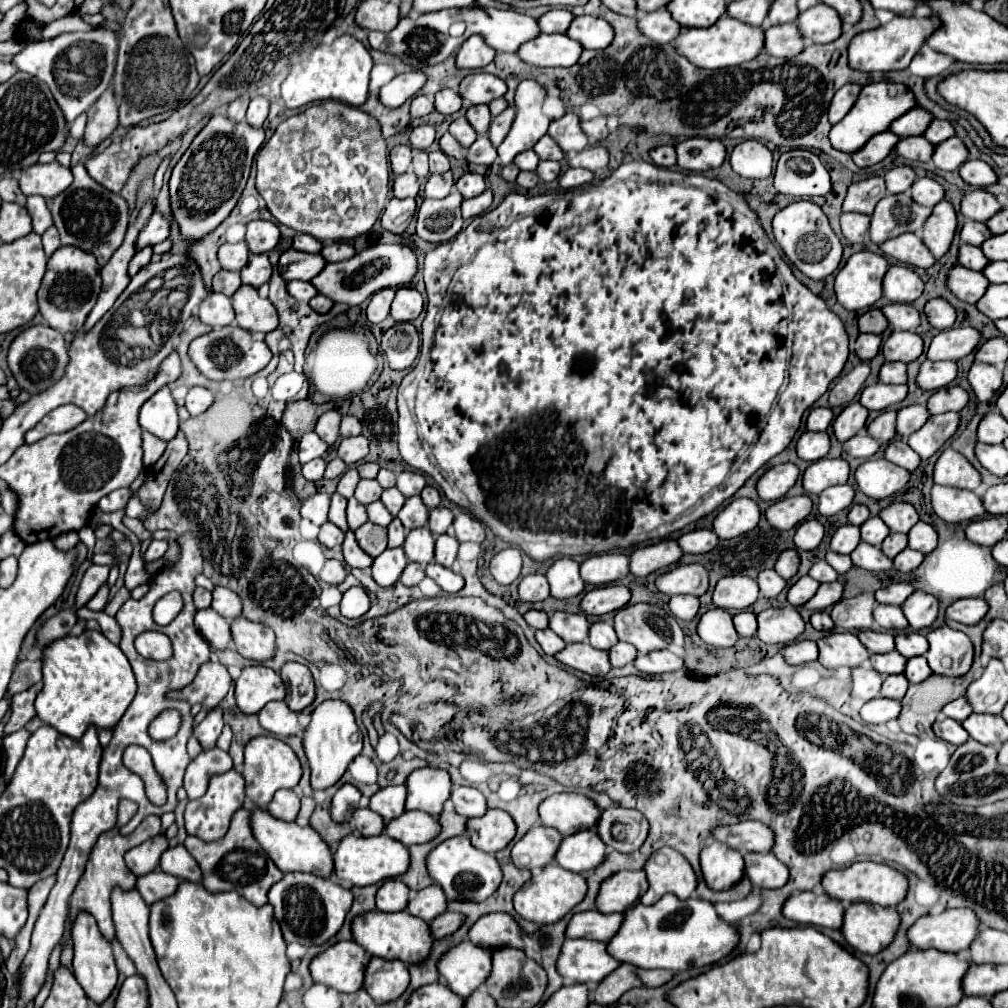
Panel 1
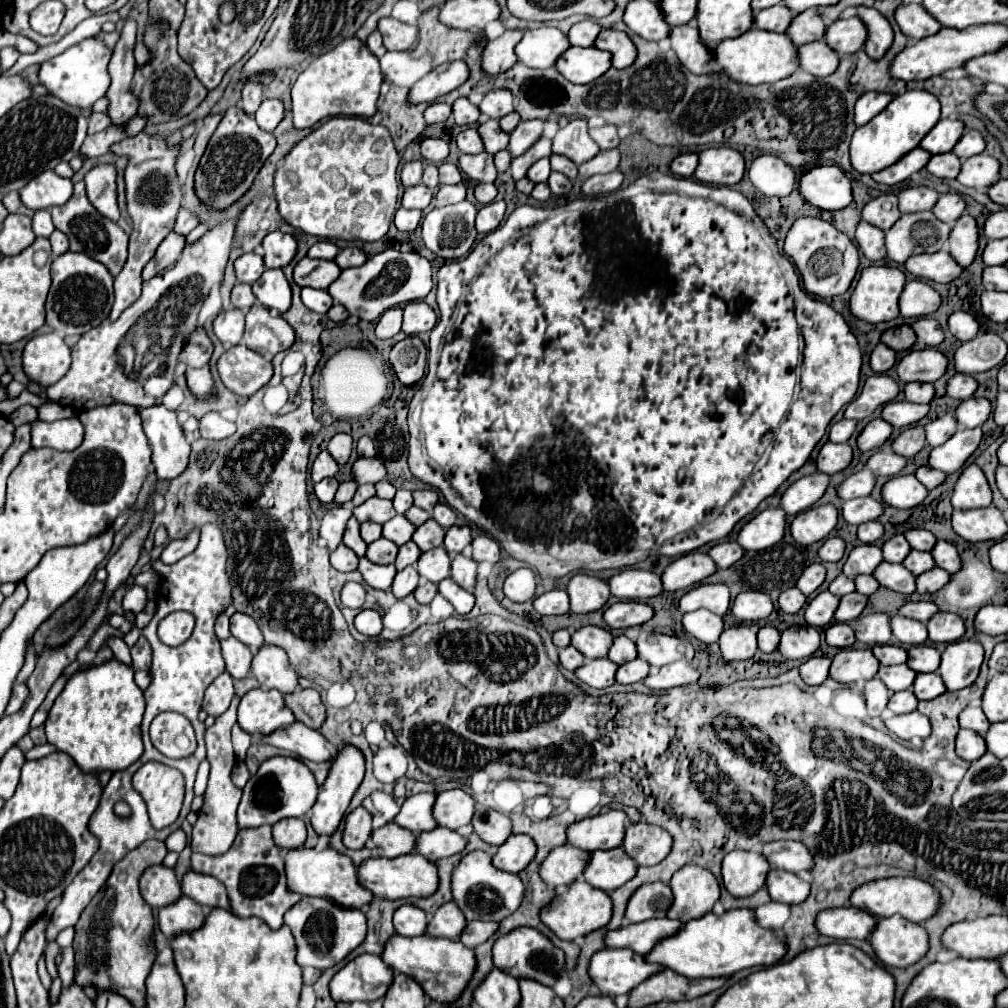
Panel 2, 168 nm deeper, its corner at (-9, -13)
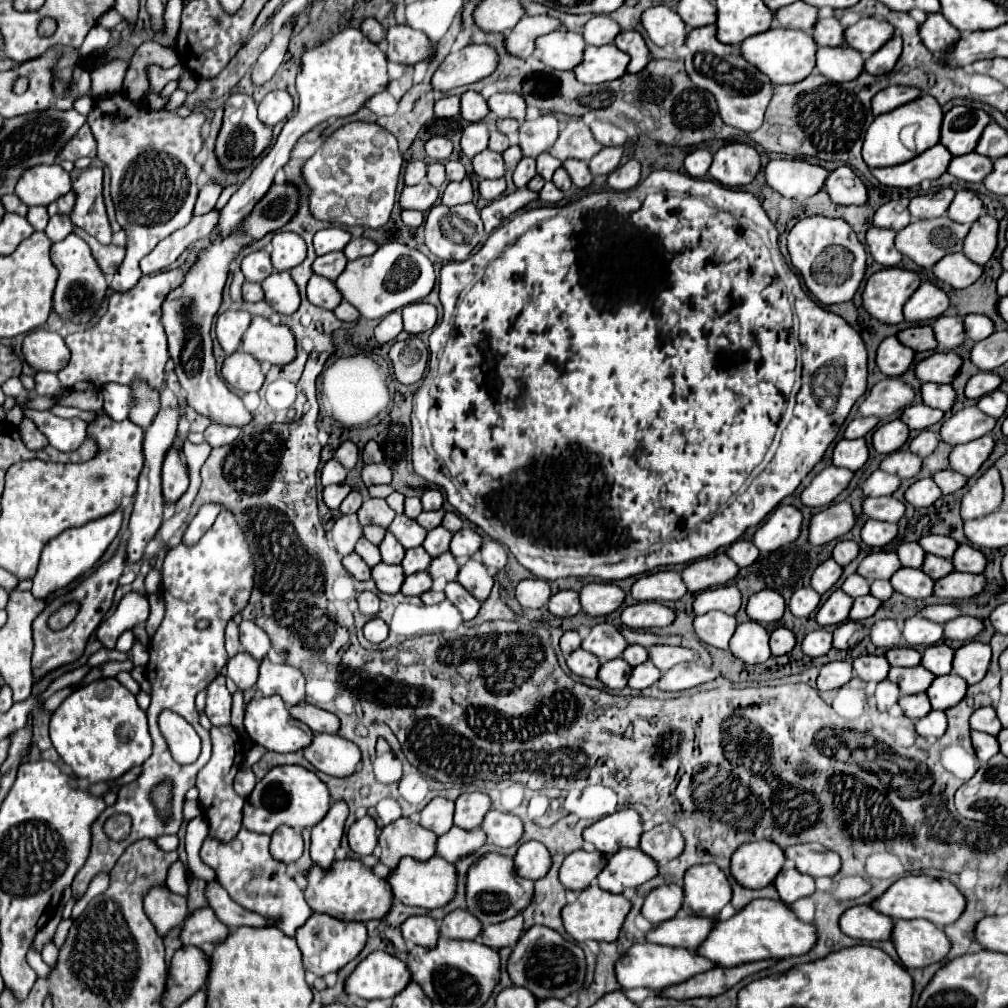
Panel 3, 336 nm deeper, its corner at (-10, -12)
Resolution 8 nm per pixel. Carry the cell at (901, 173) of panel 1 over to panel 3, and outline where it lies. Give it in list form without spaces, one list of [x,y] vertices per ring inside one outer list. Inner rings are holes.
[[[950,187],[936,193],[914,197],[910,201],[910,213],[914,219],[936,219],[936,217],[946,215],[952,199],[954,199],[954,189]]]

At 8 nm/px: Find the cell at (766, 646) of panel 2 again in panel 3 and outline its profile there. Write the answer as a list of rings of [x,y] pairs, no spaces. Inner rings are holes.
[[[778,627],[772,637],[770,637],[770,649],[772,655],[786,655],[796,647],[796,635],[786,629],[786,627]]]

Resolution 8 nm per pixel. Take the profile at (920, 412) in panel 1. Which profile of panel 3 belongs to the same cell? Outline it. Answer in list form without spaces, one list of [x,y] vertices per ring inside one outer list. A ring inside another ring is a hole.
[[[972,405],[972,407],[964,407],[948,421],[944,421],[940,429],[940,437],[950,445],[962,445],[990,433],[994,425],[996,425],[994,417],[978,411],[978,407]]]

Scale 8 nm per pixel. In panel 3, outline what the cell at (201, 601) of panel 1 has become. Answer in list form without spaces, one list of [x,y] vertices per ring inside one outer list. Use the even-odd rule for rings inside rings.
[[[230,621],[226,627],[226,651],[230,657],[234,657],[242,651],[240,641],[238,641],[238,625],[234,621]]]

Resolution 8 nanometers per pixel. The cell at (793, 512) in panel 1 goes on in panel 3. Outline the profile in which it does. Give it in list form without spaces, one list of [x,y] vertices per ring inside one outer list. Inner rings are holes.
[[[840,501],[812,517],[808,539],[814,545],[826,545],[826,543],[846,535],[854,525],[856,525],[856,517],[854,517],[850,503]]]

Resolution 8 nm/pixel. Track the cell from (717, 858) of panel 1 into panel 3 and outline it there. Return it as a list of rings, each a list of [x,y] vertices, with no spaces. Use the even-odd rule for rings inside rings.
[[[766,839],[744,843],[732,855],[730,871],[734,879],[750,889],[762,889],[770,885],[786,863],[784,849]]]

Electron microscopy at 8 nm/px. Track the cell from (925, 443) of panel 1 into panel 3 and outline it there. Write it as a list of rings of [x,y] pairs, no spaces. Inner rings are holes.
[[[984,435],[972,443],[956,445],[950,453],[950,465],[954,471],[972,477],[978,473],[978,469],[990,457],[992,451],[994,451],[994,439],[990,435]]]

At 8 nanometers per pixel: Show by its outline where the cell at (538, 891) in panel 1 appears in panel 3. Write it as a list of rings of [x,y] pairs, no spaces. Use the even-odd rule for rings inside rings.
[[[592,883],[588,889],[584,889],[580,893],[580,901],[566,905],[562,911],[562,919],[564,919],[564,927],[566,931],[578,941],[616,941],[622,929],[622,923],[626,919],[626,915],[630,913],[632,903],[624,897],[624,895],[614,895],[608,891],[602,891],[596,883]]]

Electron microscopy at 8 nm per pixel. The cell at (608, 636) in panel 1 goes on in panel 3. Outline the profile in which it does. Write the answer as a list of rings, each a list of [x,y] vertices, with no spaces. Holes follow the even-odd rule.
[[[628,645],[626,651],[624,651],[624,659],[626,659],[632,667],[648,661],[648,657],[650,657],[650,655],[648,655],[648,649],[642,647],[642,645]]]

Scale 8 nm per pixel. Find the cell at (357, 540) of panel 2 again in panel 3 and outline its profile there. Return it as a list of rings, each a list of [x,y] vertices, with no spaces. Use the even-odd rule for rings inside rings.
[[[362,537],[362,539],[358,541],[358,545],[356,545],[356,553],[358,553],[370,567],[374,567],[374,565],[378,565],[378,563],[382,561],[378,547],[372,545],[370,541],[366,541],[364,537]]]

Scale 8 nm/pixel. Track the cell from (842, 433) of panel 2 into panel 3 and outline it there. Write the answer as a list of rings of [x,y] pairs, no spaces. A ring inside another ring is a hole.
[[[856,417],[844,431],[846,439],[858,439],[864,437],[868,431],[872,431],[880,423],[878,417]]]

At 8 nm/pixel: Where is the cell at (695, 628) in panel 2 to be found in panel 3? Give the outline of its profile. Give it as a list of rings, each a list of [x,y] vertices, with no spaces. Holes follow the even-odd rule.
[[[710,611],[694,619],[694,629],[700,641],[718,649],[728,649],[728,643],[736,631],[736,625],[738,625],[736,617],[726,615],[722,611]]]

